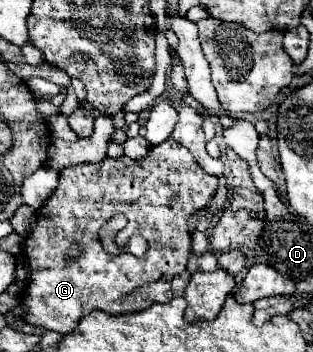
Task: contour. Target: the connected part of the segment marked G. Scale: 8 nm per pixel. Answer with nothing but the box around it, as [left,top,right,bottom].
[22,139,218,335]

